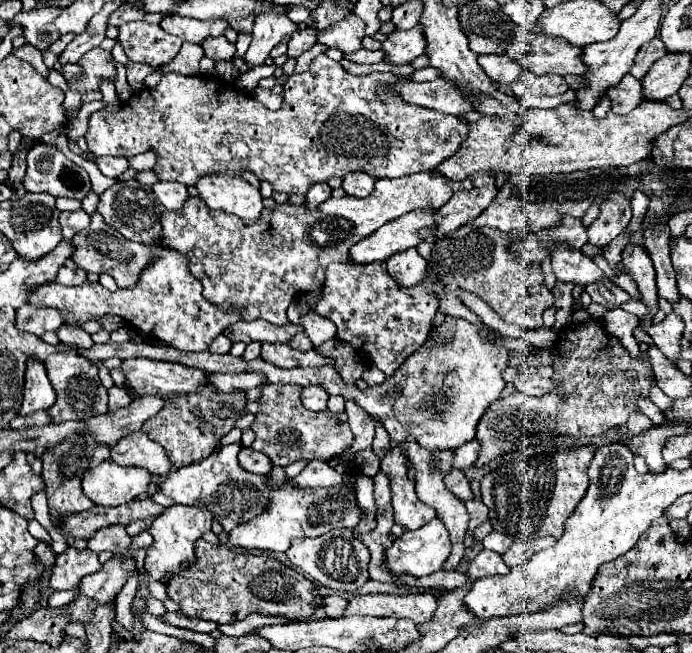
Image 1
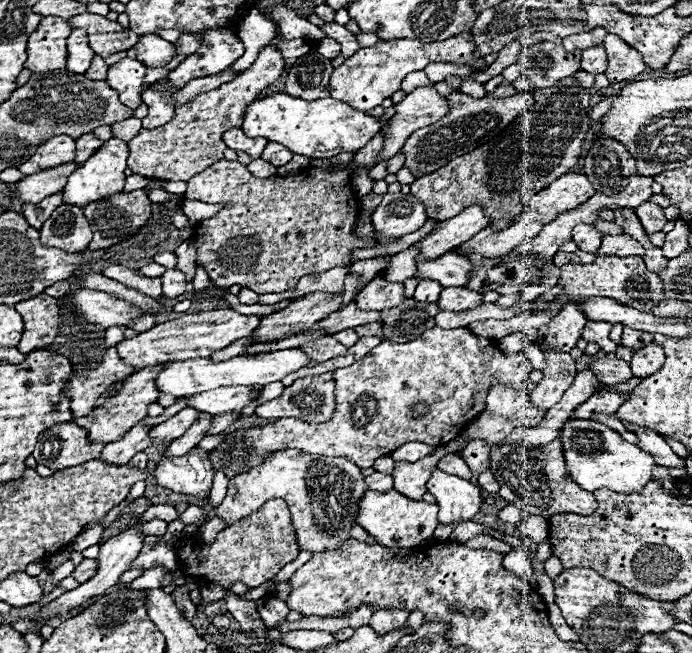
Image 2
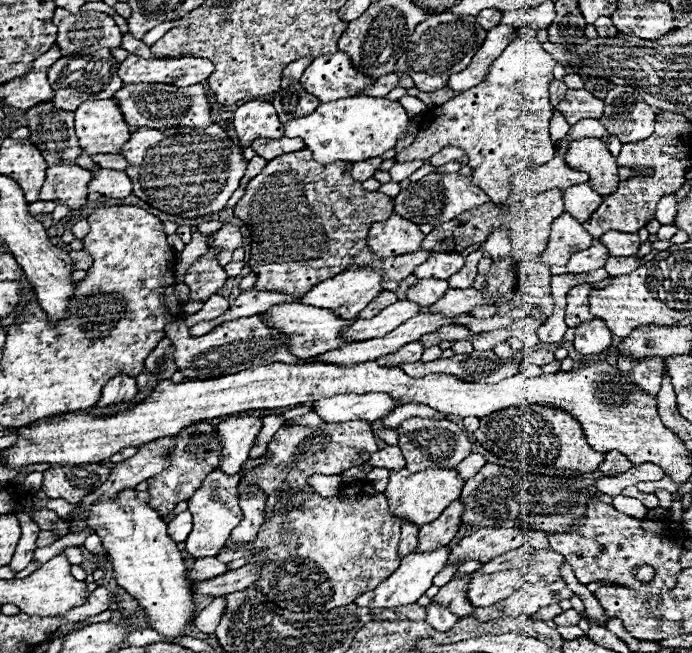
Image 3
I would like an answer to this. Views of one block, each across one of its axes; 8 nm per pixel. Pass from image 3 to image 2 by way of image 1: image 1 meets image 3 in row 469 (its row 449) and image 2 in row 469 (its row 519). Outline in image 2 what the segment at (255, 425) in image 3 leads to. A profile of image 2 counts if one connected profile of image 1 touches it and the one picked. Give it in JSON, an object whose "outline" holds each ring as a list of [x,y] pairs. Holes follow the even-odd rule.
{"outline":[[[434,326],[434,328],[426,330],[426,332],[422,332],[418,338],[414,338],[414,340],[410,340],[410,342],[404,342],[404,344],[384,340],[384,342],[380,342],[378,346],[374,346],[372,352],[366,354],[360,362],[354,362],[354,364],[348,366],[348,368],[336,370],[336,372],[334,372],[334,382],[336,382],[336,410],[334,410],[334,414],[332,414],[332,418],[330,418],[328,422],[322,422],[322,424],[308,424],[308,422],[302,422],[302,420],[298,420],[298,418],[278,418],[278,420],[274,420],[274,422],[270,422],[270,424],[240,426],[240,428],[236,428],[236,430],[228,432],[226,438],[222,440],[222,444],[216,446],[216,448],[208,454],[208,458],[210,458],[210,462],[212,462],[212,468],[218,470],[218,472],[224,472],[224,474],[228,476],[228,480],[236,478],[236,474],[242,474],[242,472],[248,472],[248,470],[260,466],[266,456],[274,454],[276,450],[286,450],[286,448],[296,448],[296,450],[300,450],[300,452],[304,452],[304,454],[344,456],[344,458],[352,460],[358,468],[364,470],[364,468],[370,468],[376,458],[380,458],[380,456],[390,456],[398,446],[402,446],[402,444],[406,444],[406,442],[426,442],[426,444],[430,444],[430,446],[444,446],[444,444],[448,444],[450,440],[454,440],[454,438],[464,430],[464,426],[466,426],[466,422],[468,422],[470,418],[474,418],[480,410],[484,410],[484,400],[486,400],[486,394],[488,394],[490,386],[504,382],[504,384],[512,384],[512,386],[518,388],[518,390],[528,390],[528,392],[532,392],[532,390],[534,390],[534,384],[532,384],[530,378],[528,378],[530,370],[532,370],[532,366],[530,366],[530,362],[528,362],[528,358],[526,358],[524,352],[520,352],[520,354],[504,354],[504,352],[496,346],[496,342],[492,342],[492,340],[488,340],[488,338],[474,336],[468,328],[444,330],[444,328],[440,328],[440,326]],[[418,402],[424,402],[424,404],[428,406],[428,412],[426,412],[424,416],[420,416],[420,418],[414,418],[414,416],[412,416],[412,406],[418,404]]]}

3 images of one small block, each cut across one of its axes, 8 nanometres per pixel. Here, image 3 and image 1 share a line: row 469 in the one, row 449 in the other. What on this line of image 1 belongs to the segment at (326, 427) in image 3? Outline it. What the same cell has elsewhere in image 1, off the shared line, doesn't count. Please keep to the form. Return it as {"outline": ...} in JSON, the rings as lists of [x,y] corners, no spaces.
{"outline":[[[292,384],[262,386],[262,410],[256,414],[256,420],[252,422],[252,430],[256,432],[252,448],[268,454],[272,464],[276,466],[288,466],[298,460],[330,462],[332,458],[340,458],[354,444],[354,434],[348,426],[346,412],[312,412],[304,408],[300,400],[300,390],[300,386]]]}

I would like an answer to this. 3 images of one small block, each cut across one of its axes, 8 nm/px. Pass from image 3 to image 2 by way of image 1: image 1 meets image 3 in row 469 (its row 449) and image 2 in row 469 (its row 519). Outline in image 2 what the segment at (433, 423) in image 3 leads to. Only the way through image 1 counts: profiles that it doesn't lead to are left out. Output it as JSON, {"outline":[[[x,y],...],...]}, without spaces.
{"outline":[[[446,454],[444,458],[440,458],[438,468],[452,474],[452,476],[460,476],[460,478],[472,478],[472,472],[468,470],[466,462],[458,456],[458,454]]]}

